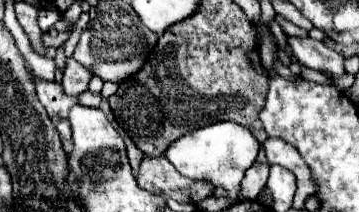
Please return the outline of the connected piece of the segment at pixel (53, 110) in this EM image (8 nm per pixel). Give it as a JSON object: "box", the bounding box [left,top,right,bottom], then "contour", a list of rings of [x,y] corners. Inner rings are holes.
{"box":[34,77,78,151],"contour":[[[34,77],[34,85],[36,85],[36,93],[40,103],[46,107],[48,117],[52,119],[52,123],[56,125],[58,133],[62,135],[62,145],[64,151],[70,151],[72,143],[70,143],[70,123],[68,123],[68,111],[70,107],[74,107],[78,101],[76,97],[64,95],[62,85],[56,81],[44,81]]]}

